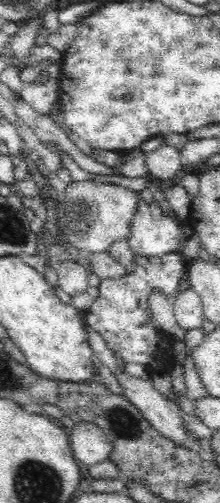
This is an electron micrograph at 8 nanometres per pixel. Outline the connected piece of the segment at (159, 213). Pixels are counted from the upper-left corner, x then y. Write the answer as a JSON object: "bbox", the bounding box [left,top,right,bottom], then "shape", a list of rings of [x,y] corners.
{"bbox":[126,198,182,258],"shape":[[[139,198],[128,225],[130,225],[130,232],[126,240],[130,252],[139,258],[164,256],[182,249],[181,223],[164,214],[159,202],[152,201],[148,204]]]}

